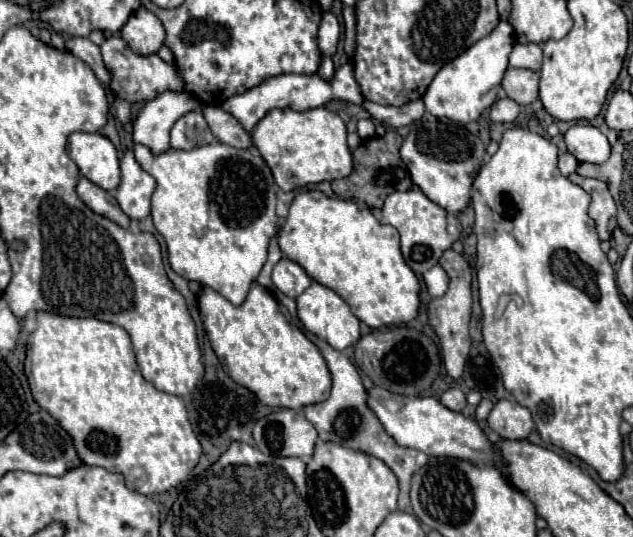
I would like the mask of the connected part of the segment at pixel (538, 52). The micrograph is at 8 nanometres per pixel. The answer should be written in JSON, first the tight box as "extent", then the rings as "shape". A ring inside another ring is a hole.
{"extent":[510,44,542,72],"shape":[[[516,44],[510,54],[510,66],[514,68],[528,68],[540,72],[542,64],[542,46],[540,44]]]}

